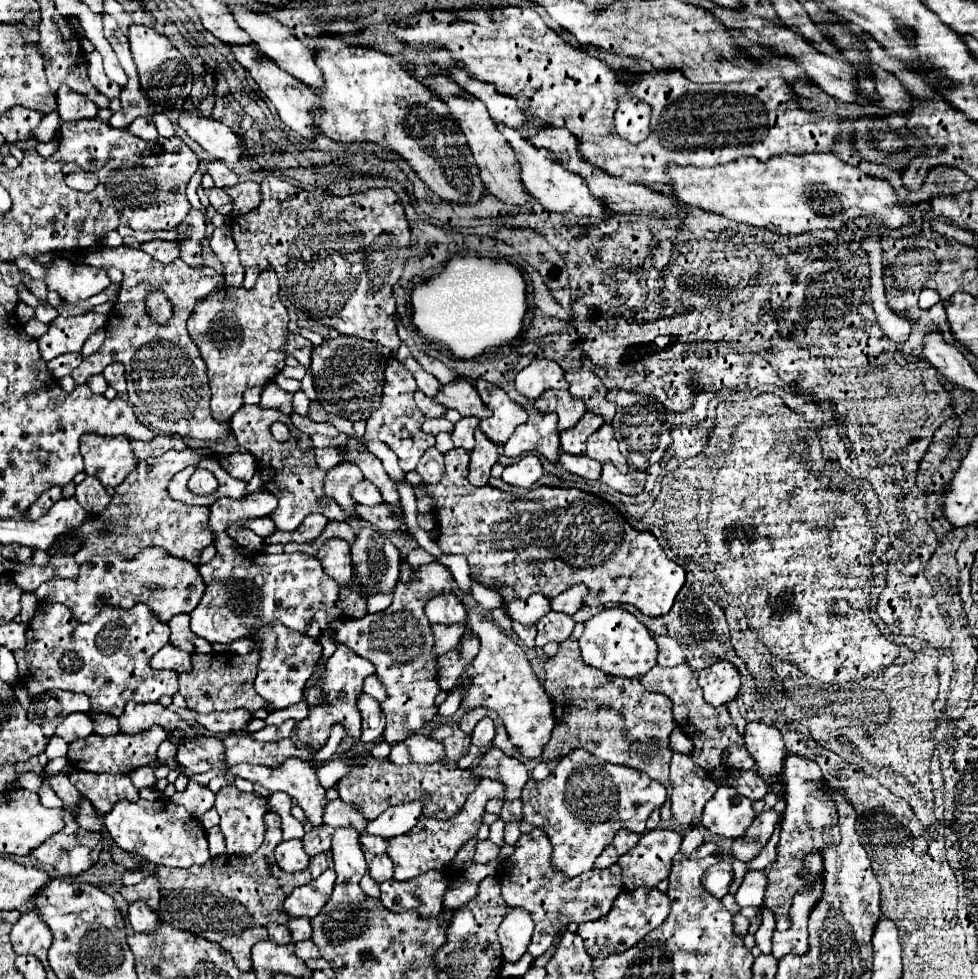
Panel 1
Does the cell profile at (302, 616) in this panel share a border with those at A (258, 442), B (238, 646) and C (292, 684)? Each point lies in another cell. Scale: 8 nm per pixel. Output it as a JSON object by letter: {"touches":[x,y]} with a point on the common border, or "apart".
{"A":{"touches":[275,499]},"B":{"touches":[240,638]},"C":{"touches":[280,623]}}

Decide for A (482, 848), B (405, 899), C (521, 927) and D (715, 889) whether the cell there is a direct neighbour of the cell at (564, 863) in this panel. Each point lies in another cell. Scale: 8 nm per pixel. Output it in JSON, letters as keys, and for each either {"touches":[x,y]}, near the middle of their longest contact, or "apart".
{"A":"apart","B":"apart","C":"apart","D":"apart"}

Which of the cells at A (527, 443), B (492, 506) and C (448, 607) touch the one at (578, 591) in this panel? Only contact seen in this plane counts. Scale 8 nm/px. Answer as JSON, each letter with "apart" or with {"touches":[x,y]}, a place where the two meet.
{"A":"apart","B":{"touches":[571,585]},"C":"apart"}

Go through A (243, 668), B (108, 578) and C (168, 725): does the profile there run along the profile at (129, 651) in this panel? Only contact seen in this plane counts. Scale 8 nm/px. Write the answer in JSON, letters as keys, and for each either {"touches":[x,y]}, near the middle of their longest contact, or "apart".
{"A":{"touches":[178,682]},"B":{"touches":[101,608]},"C":{"touches":[136,703]}}

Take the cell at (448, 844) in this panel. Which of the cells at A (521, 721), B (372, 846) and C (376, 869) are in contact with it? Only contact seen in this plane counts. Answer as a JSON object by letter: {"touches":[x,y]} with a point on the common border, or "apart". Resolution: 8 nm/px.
{"A":"apart","B":{"touches":[387,845]},"C":{"touches":[392,864]}}

